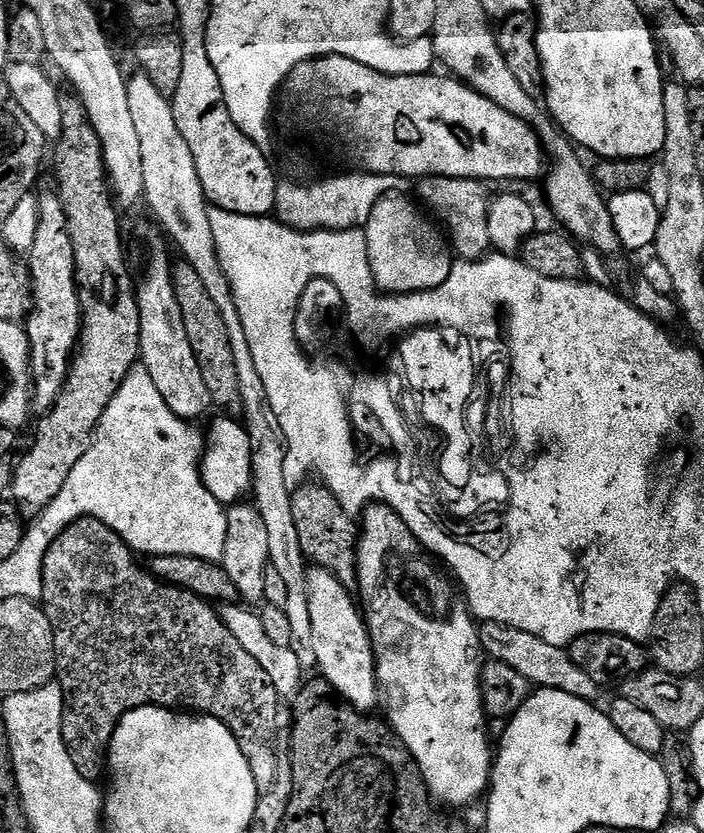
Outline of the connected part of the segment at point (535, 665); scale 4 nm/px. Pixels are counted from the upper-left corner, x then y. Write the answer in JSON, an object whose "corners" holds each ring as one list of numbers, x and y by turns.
{"corners":[[484,622,479,625,479,629,481,649,491,659,506,662,506,666,518,670,518,674,522,674,522,678,529,680,537,689,562,690,562,694,574,694,574,698,582,698,589,702,597,699,595,696,598,686,590,678,590,674,585,674,579,666,574,666,564,648,550,646,550,642,542,642,542,638,534,634,526,634,526,630,514,630,505,624]]}

